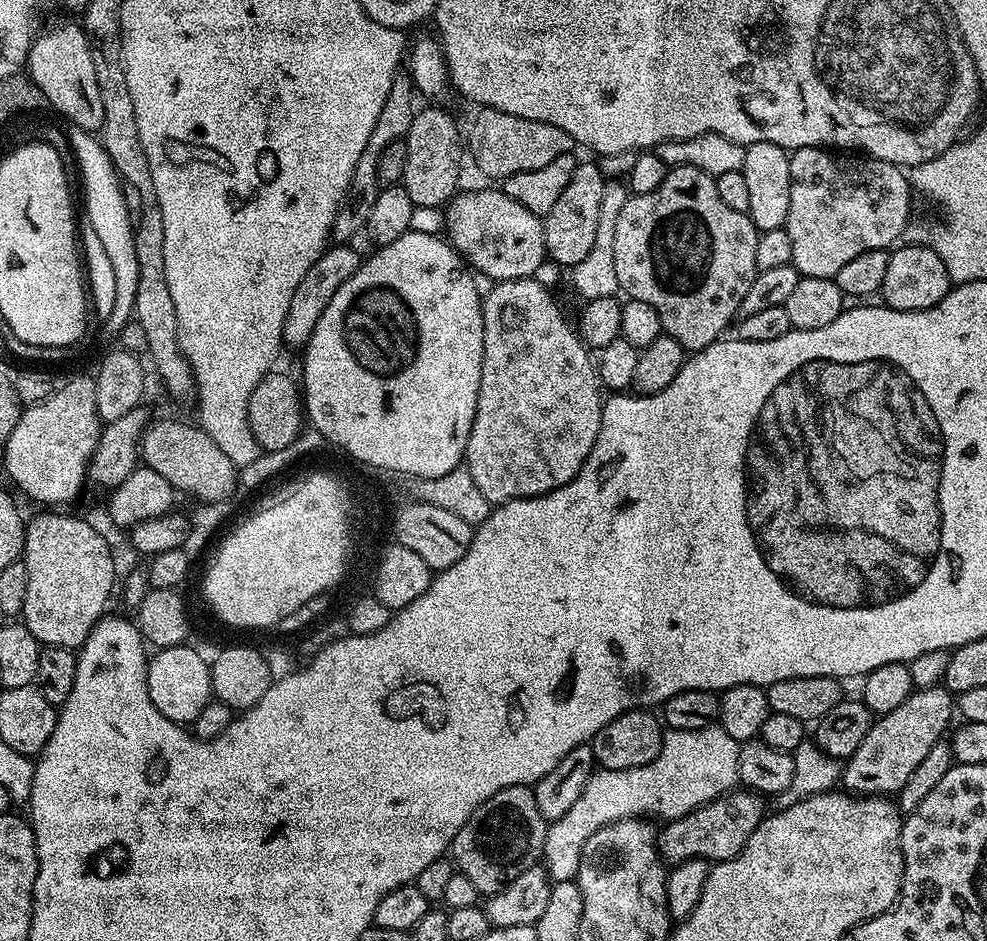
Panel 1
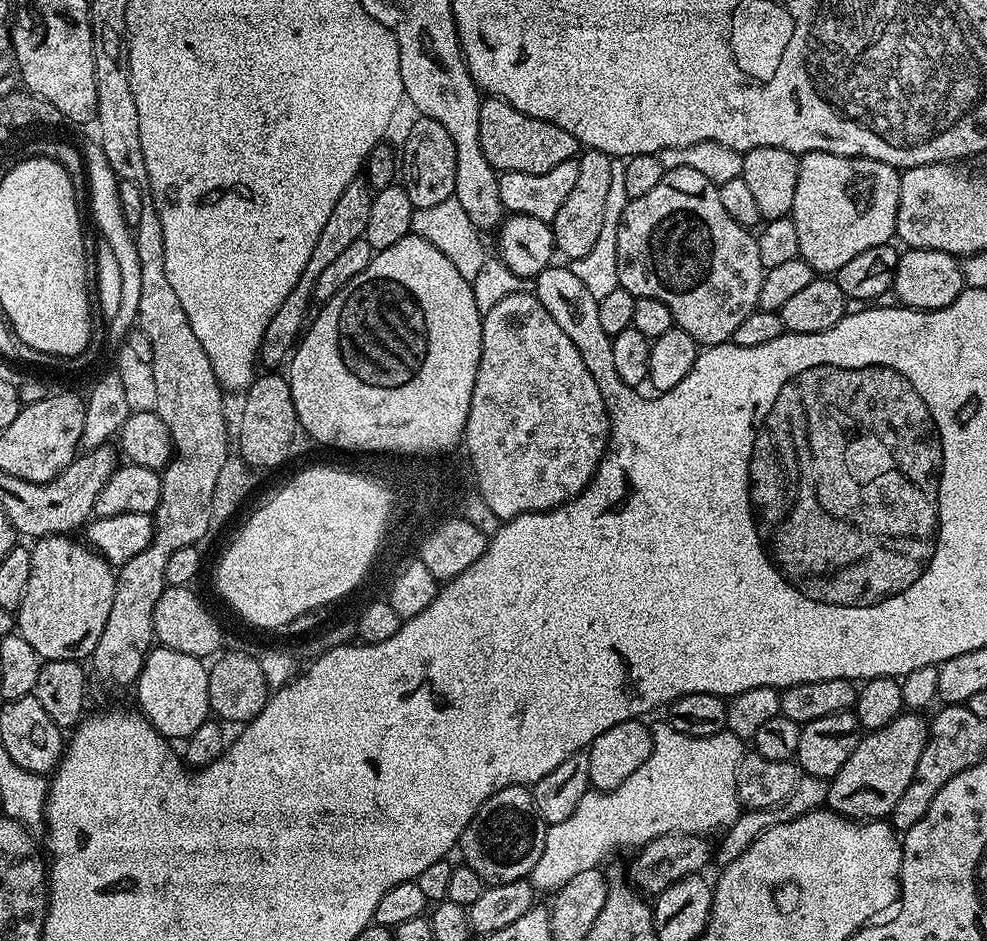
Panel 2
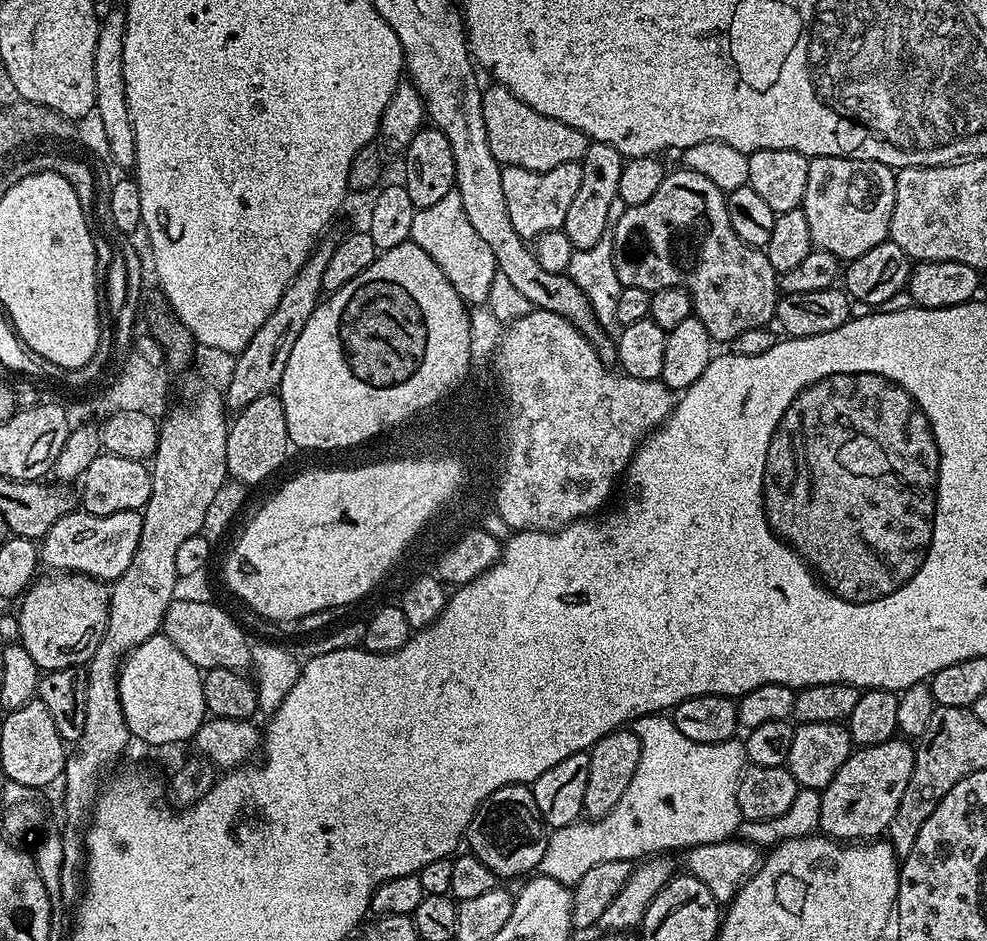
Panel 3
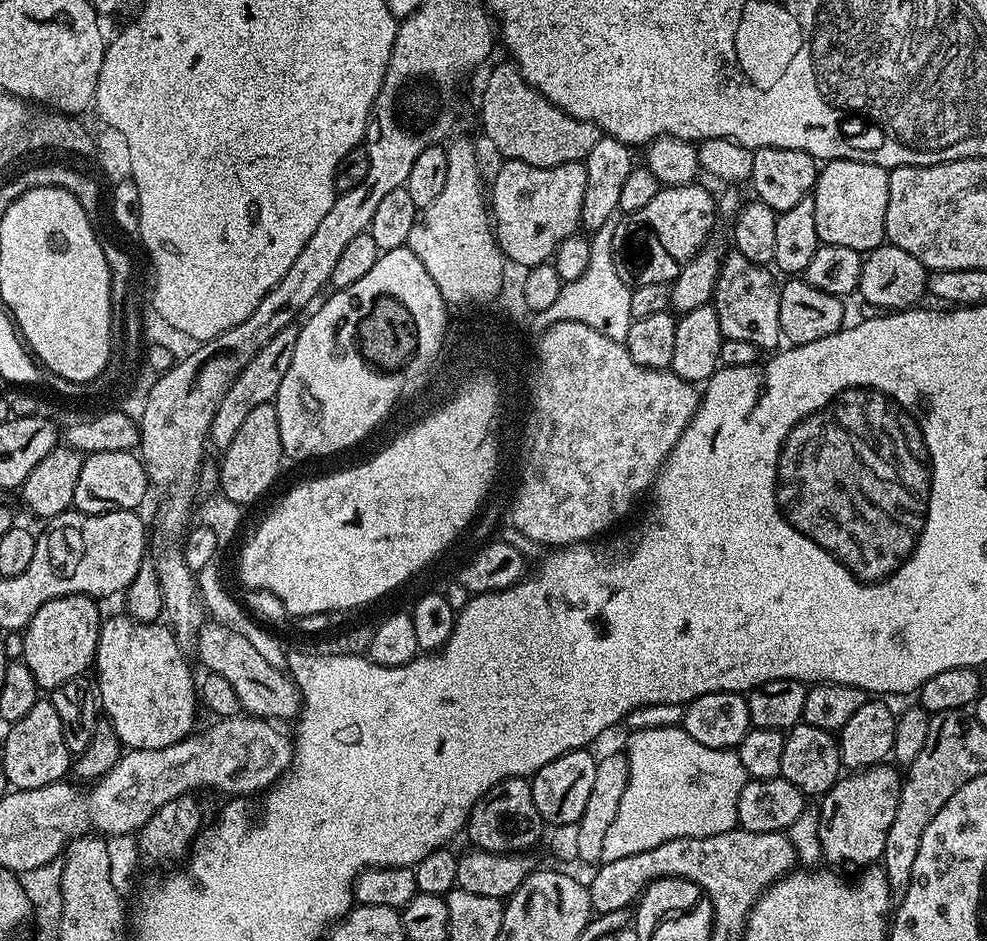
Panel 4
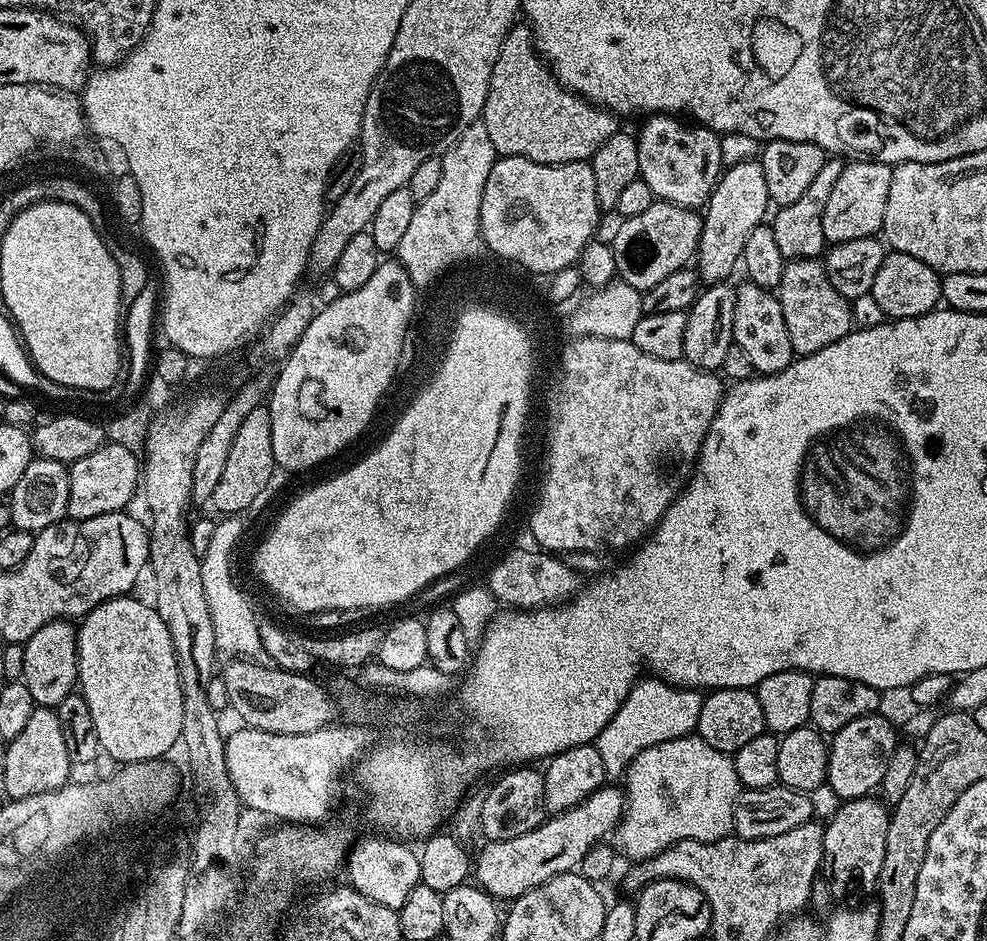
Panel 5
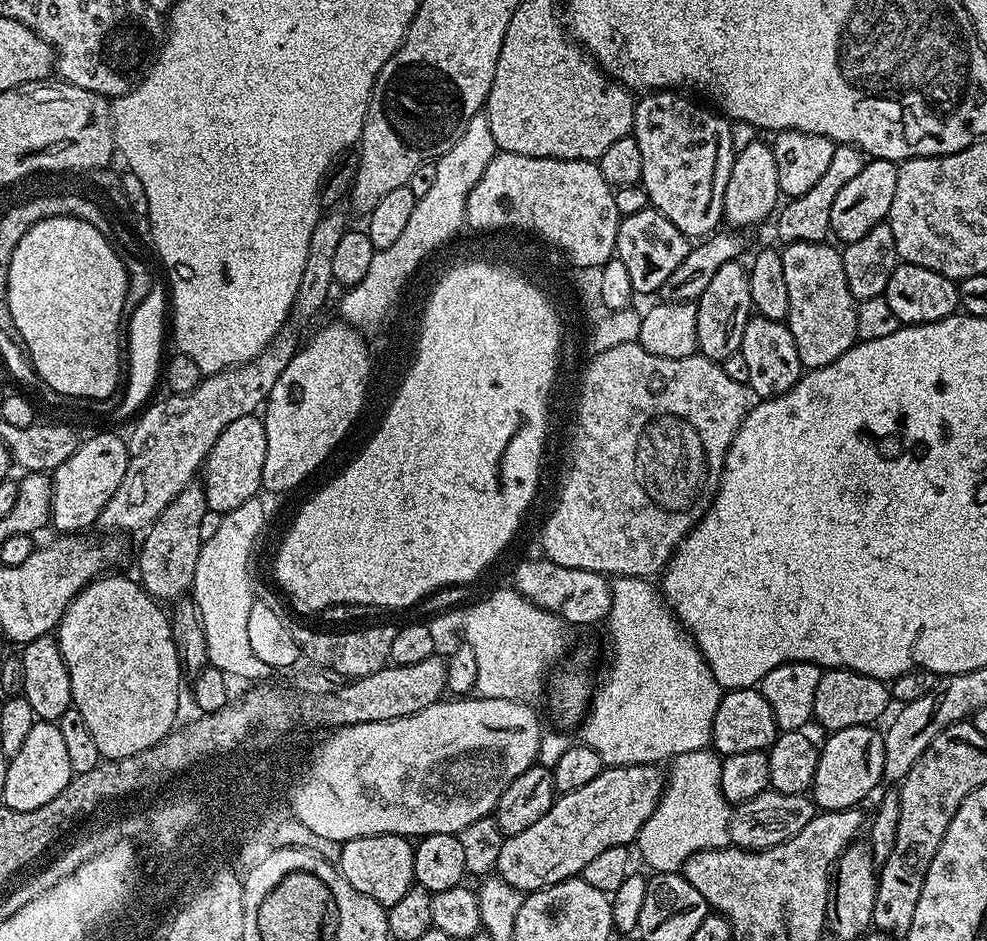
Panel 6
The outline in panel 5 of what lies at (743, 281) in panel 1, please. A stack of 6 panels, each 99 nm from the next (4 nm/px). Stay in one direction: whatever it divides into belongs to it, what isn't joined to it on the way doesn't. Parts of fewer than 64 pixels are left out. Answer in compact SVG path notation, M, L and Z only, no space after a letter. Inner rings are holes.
M657 200L650 210L621 219L619 223L616 237L610 240L616 274L641 294L650 286L662 282L662 278L674 274L674 270L685 267L700 246L701 213L665 200ZM744 282L744 285L736 288L732 338L739 348L746 350L753 373L762 376L778 374L793 362L794 353L790 346L790 334L786 330L786 318L782 318L780 298L775 291L751 282Z

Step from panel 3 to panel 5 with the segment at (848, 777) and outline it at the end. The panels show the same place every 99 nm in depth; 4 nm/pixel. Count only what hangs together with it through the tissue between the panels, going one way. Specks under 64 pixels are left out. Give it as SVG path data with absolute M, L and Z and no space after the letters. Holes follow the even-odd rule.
M863 796L857 800L846 800L839 805L840 809L832 816L832 821L824 824L824 862L823 875L832 891L833 901L844 906L860 906L871 901L877 895L882 858L886 858L886 834L888 833L889 809L879 799Z

